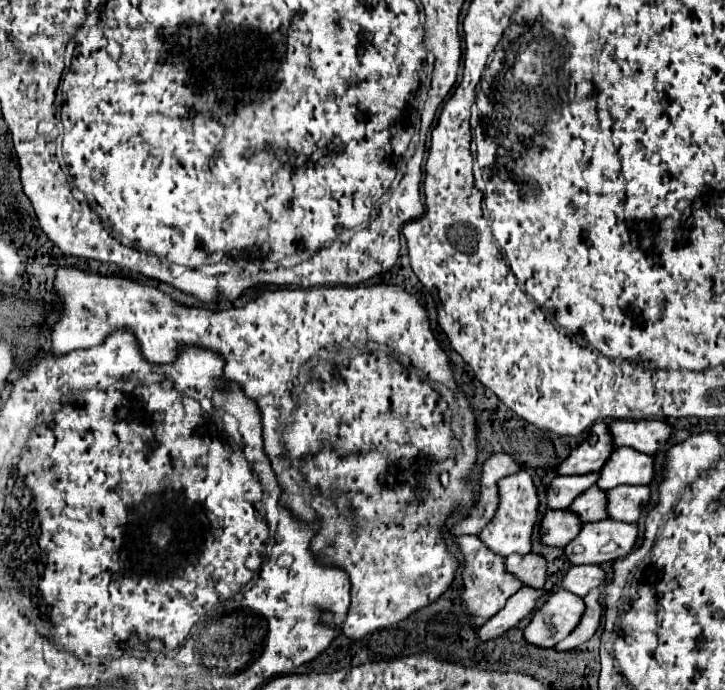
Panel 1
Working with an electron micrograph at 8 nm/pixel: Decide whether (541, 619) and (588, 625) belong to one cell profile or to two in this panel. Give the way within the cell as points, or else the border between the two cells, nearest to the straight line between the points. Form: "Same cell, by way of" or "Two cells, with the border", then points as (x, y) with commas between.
Two cells, with the border (556, 647), (558, 642), (567, 638), (576, 629), (576, 626), (579, 626), (580, 620), (584, 617), (586, 603), (583, 597)

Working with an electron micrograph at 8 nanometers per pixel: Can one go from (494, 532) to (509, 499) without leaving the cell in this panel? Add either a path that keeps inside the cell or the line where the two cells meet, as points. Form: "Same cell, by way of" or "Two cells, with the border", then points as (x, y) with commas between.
Same cell, by way of (502, 518)

